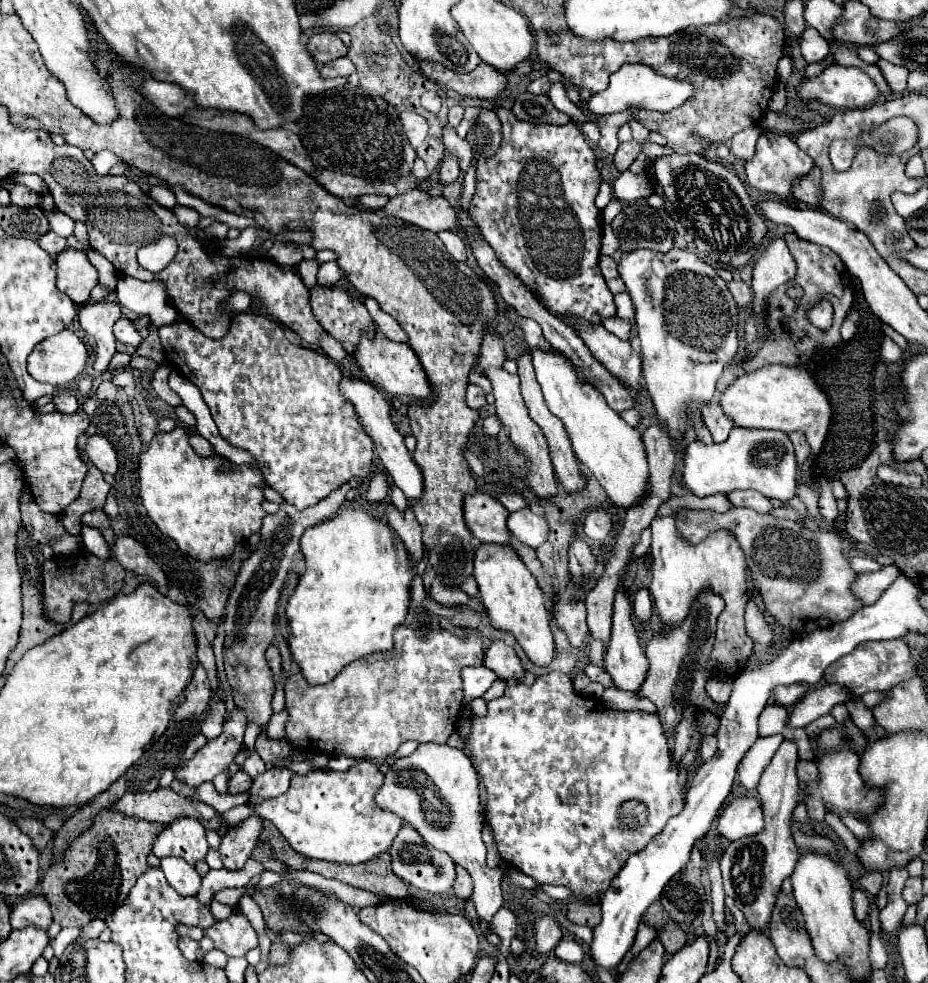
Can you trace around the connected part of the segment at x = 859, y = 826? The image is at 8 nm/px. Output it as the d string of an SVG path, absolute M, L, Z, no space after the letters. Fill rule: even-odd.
M842 814L840 819L858 839L865 840L870 837L871 832L866 823L856 820L851 814Z

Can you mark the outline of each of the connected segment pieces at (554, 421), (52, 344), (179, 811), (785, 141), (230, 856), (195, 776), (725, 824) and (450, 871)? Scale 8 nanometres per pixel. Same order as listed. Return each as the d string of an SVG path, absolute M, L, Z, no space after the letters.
M522 354L518 356L518 376L520 376L520 382L522 382L522 396L524 396L524 402L526 402L526 408L530 412L530 418L542 428L546 440L548 440L548 446L550 446L550 458L552 458L552 464L554 464L554 472L560 480L560 484L564 486L566 492L574 492L574 490L580 490L584 486L584 480L582 480L582 472L576 464L576 458L574 458L574 452L572 452L572 446L570 446L570 440L568 440L568 434L562 426L562 422L548 410L548 406L544 404L544 396L542 396L542 390L540 390L540 384L536 382L534 378L534 368L532 368L532 360L530 360L530 354Z
M64 330L42 340L28 356L28 372L38 382L52 386L70 384L88 364L86 344L72 332Z
M158 788L154 792L126 792L116 804L112 804L112 810L164 826L178 816L192 816L200 820L204 828L222 828L220 818L216 822L216 810L212 806L174 794L172 788Z
M764 132L758 138L756 144L756 156L746 164L746 176L748 176L748 184L762 190L762 192L770 192L780 196L782 200L786 200L790 206L798 206L796 198L792 196L792 184L796 180L800 180L800 176L808 174L814 168L812 158L802 152L796 142L784 134L776 134L776 132Z
M256 814L248 816L238 826L228 828L228 832L222 836L222 844L218 848L226 870L244 868L246 860L250 858L250 852L258 844L260 832L262 832L262 818L256 818Z
M234 708L224 722L222 734L214 740L208 740L184 768L178 766L176 778L188 786L200 786L204 782L212 782L218 774L228 776L228 766L240 754L240 748L244 748L244 728L244 712L240 712L240 708Z
M744 796L732 800L718 818L718 830L728 840L740 840L744 836L754 836L764 830L762 804L754 796Z
M404 824L404 828L398 832L398 836L394 838L394 844L388 852L392 856L394 874L400 876L406 884L410 884L414 888L420 888L420 890L432 892L432 894L444 894L452 888L452 884L456 880L454 860L446 852L440 852L440 850L428 846L424 842L424 838L418 836L418 832L408 824Z

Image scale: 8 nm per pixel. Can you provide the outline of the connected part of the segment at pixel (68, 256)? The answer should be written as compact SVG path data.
M68 248L56 256L56 264L56 286L76 304L86 304L90 300L90 290L98 284L98 270L90 264L86 252Z

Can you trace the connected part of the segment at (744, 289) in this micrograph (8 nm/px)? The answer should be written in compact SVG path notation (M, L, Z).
M732 280L728 284L734 300L738 302L738 306L750 306L754 302L754 296L752 296L752 290L742 282L742 280Z

